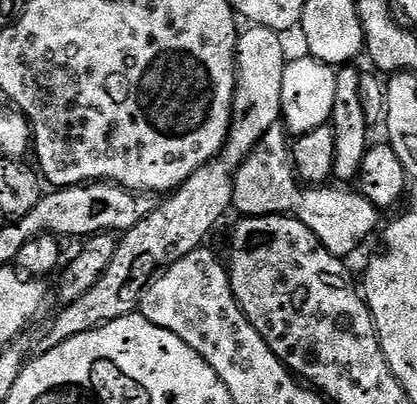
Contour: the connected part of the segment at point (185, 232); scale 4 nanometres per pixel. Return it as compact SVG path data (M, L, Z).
M259 25L243 28L239 32L234 113L230 116L230 134L222 150L208 164L197 169L183 185L179 185L176 191L171 192L166 199L168 201L163 200L152 215L148 215L148 219L143 219L141 223L136 223L136 227L121 234L108 271L92 291L69 302L66 310L51 323L50 330L42 337L43 350L54 349L76 335L99 329L109 321L135 312L141 306L142 294L159 271L207 244L206 236L217 227L218 220L226 212L231 212L234 204L234 174L246 162L250 152L261 143L265 133L279 124L282 116L281 87L288 62L282 41L279 34Z

